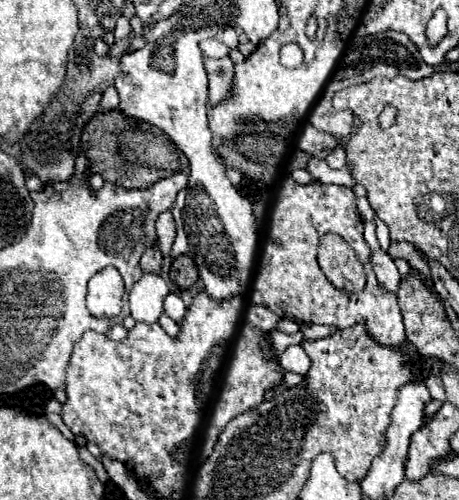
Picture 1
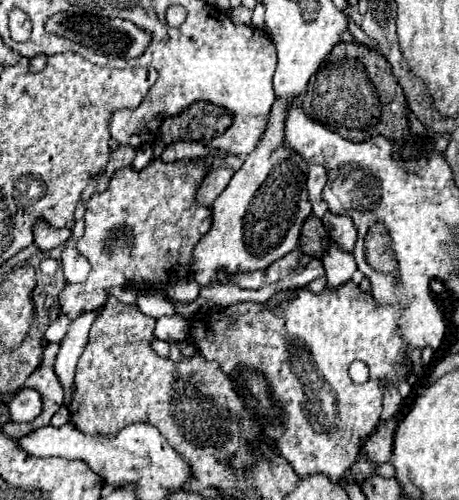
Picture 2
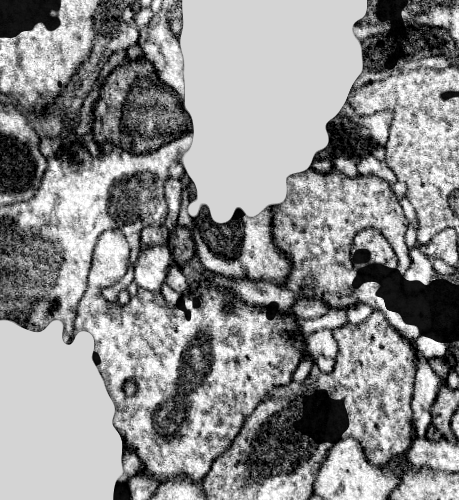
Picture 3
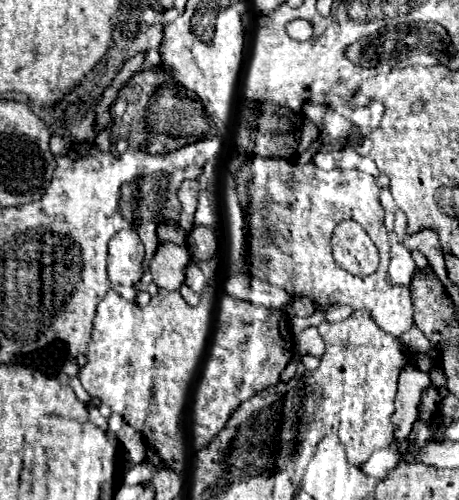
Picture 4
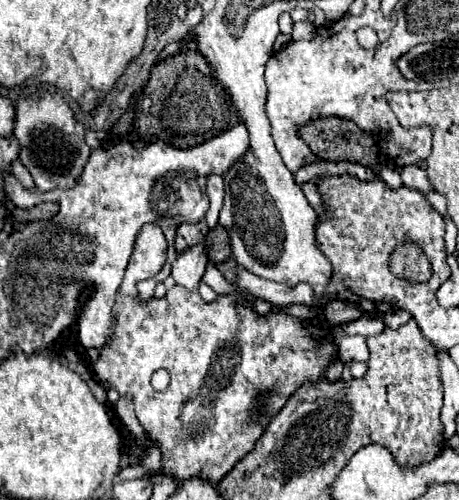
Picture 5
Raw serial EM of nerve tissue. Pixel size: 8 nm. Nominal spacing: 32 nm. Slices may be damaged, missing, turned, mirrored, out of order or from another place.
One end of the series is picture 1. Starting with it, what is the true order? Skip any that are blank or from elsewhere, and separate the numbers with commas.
1, 4, 3, 5, 2

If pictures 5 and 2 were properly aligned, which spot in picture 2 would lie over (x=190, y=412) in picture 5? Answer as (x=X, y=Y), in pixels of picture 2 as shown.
(x=327, y=403)

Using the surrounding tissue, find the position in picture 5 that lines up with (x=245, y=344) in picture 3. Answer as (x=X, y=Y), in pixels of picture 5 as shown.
(x=277, y=344)

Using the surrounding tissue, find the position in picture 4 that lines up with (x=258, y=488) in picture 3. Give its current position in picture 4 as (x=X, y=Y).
(x=240, y=486)

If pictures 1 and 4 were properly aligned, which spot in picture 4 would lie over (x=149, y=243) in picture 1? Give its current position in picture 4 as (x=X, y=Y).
(x=168, y=208)

